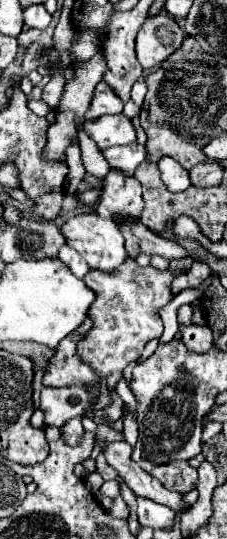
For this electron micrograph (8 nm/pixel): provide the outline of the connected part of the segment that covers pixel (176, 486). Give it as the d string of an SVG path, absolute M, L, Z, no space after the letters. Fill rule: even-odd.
M160 464L150 474L156 480L160 480L160 484L166 486L168 490L174 490L174 492L180 492L180 494L190 492L198 484L198 472L190 464L176 464L176 466Z

